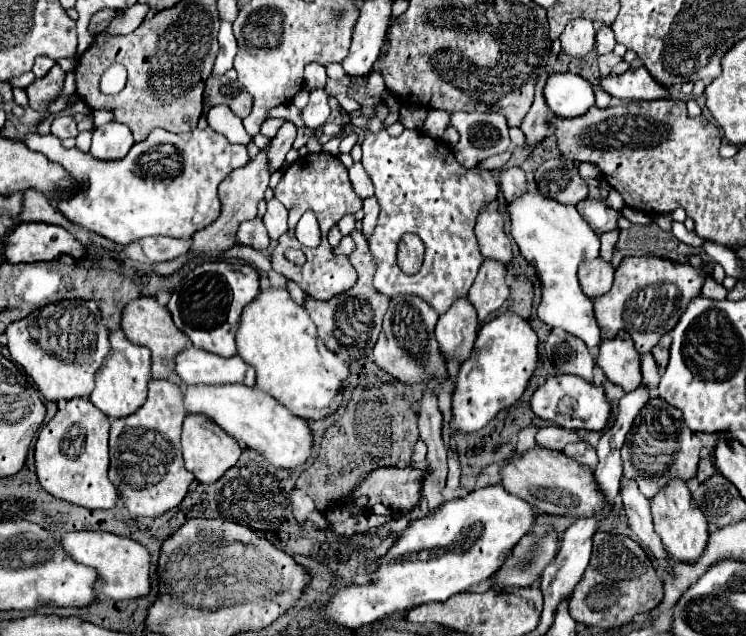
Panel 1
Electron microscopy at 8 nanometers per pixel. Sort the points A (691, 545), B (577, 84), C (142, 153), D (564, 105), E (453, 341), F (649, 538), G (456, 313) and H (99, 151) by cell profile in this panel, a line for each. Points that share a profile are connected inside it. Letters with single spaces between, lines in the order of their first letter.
A
B D
C
E G
F
H

